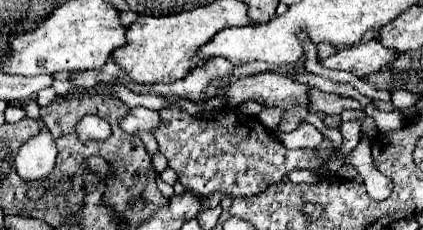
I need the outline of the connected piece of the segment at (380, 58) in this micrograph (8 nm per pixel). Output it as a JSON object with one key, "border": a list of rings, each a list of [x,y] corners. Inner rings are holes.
{"border":[[[370,40],[366,44],[344,48],[332,56],[320,60],[320,64],[330,70],[346,70],[358,78],[364,78],[368,74],[378,72],[386,64],[390,64],[394,60],[394,56],[396,56],[394,50],[384,48],[378,40]]]}

